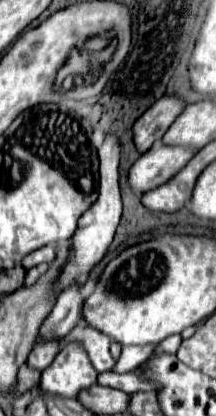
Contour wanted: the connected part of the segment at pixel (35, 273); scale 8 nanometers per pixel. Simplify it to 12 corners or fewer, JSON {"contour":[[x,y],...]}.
{"contour":[[40,263],[26,271],[24,287],[36,283],[36,279],[48,269],[48,263]]}

